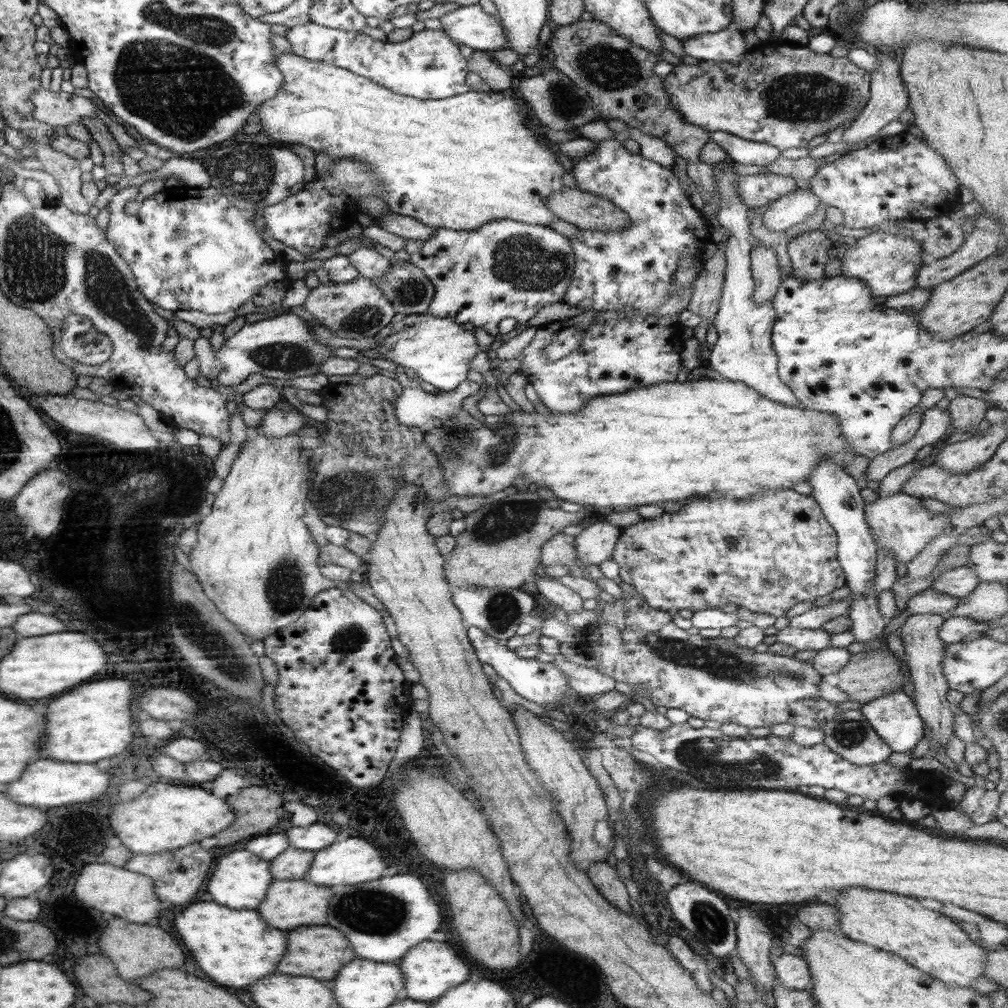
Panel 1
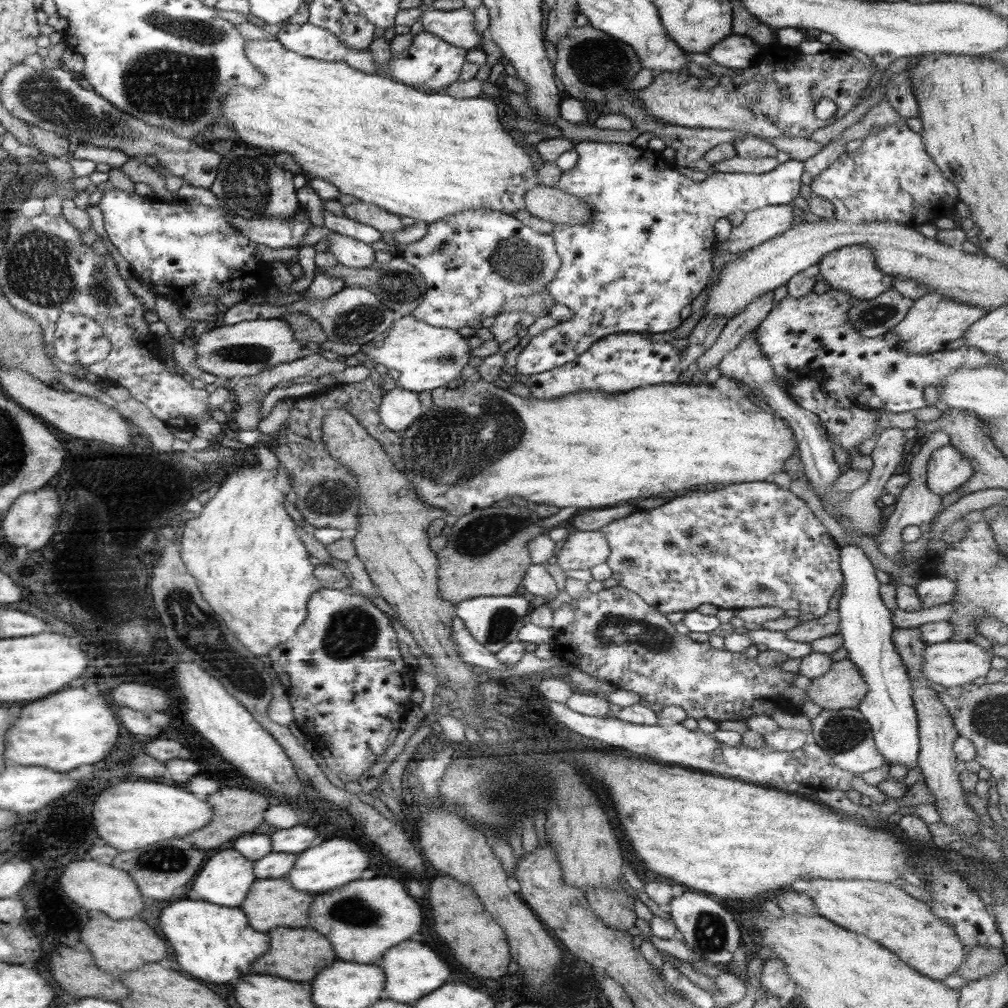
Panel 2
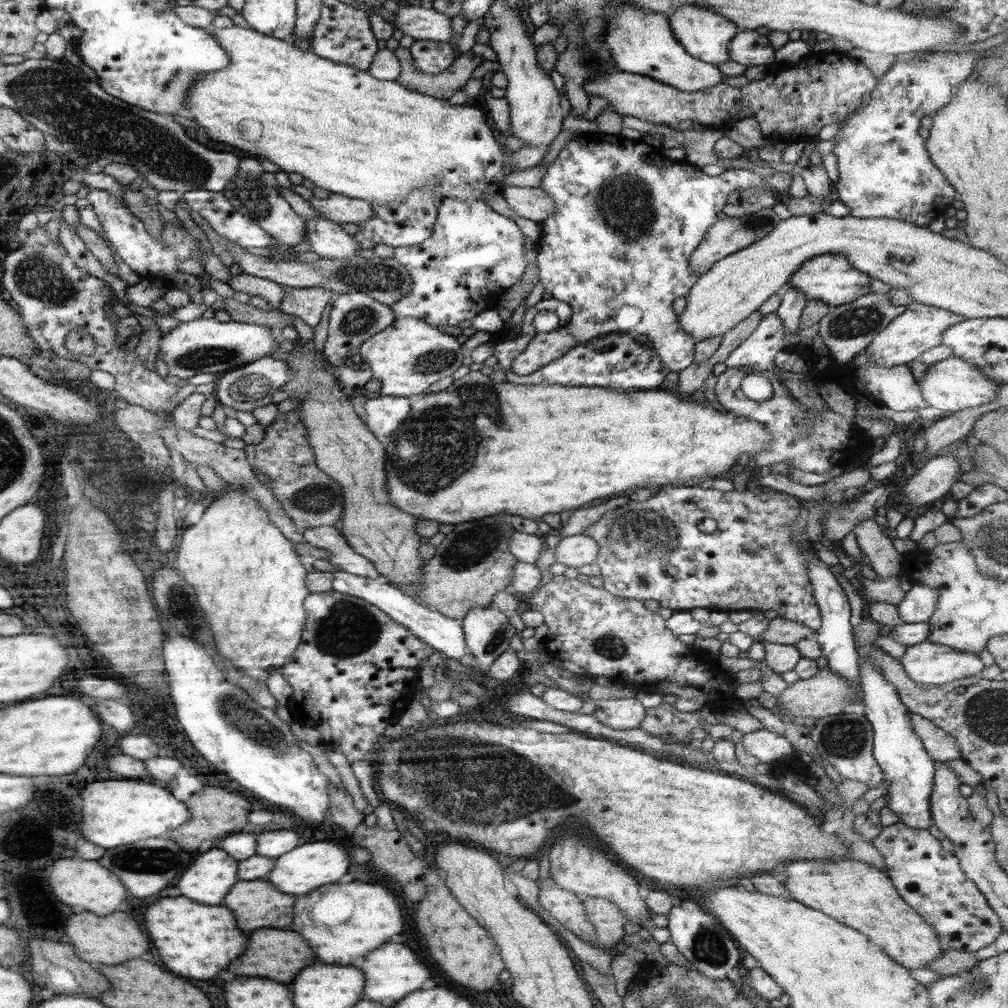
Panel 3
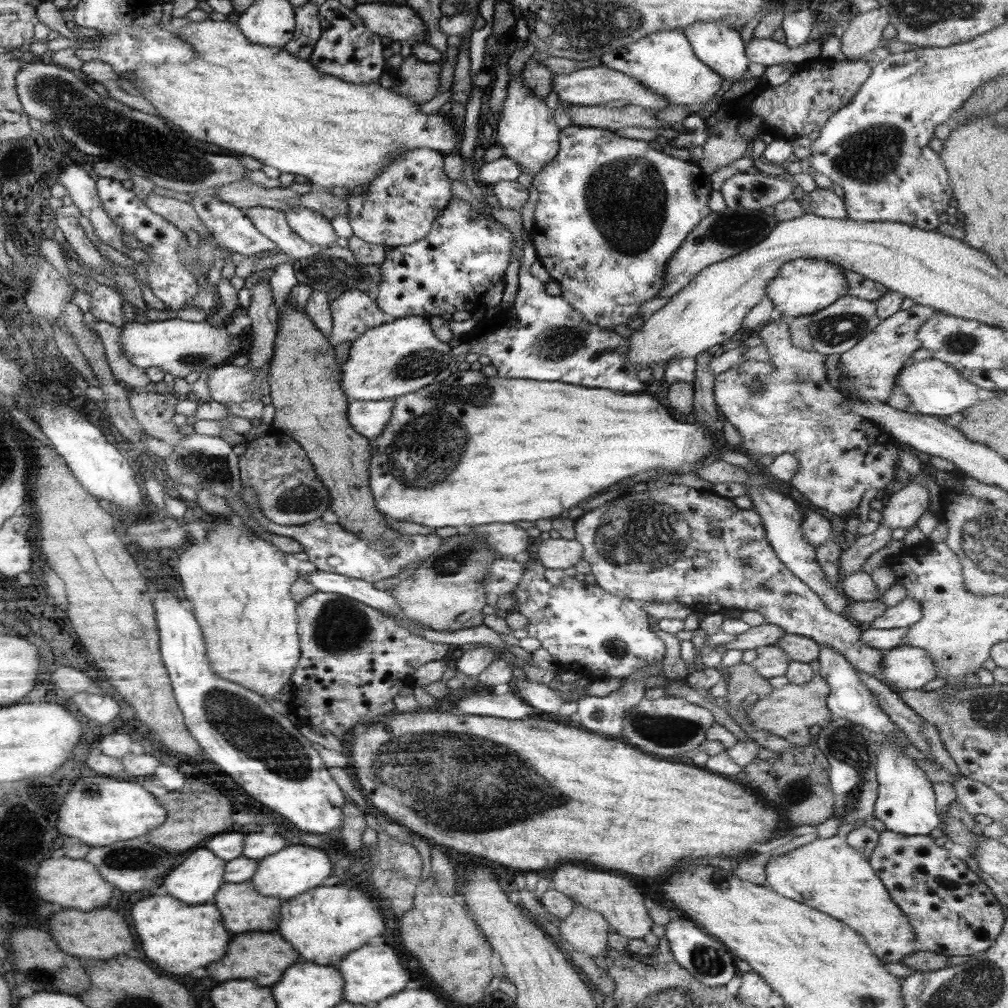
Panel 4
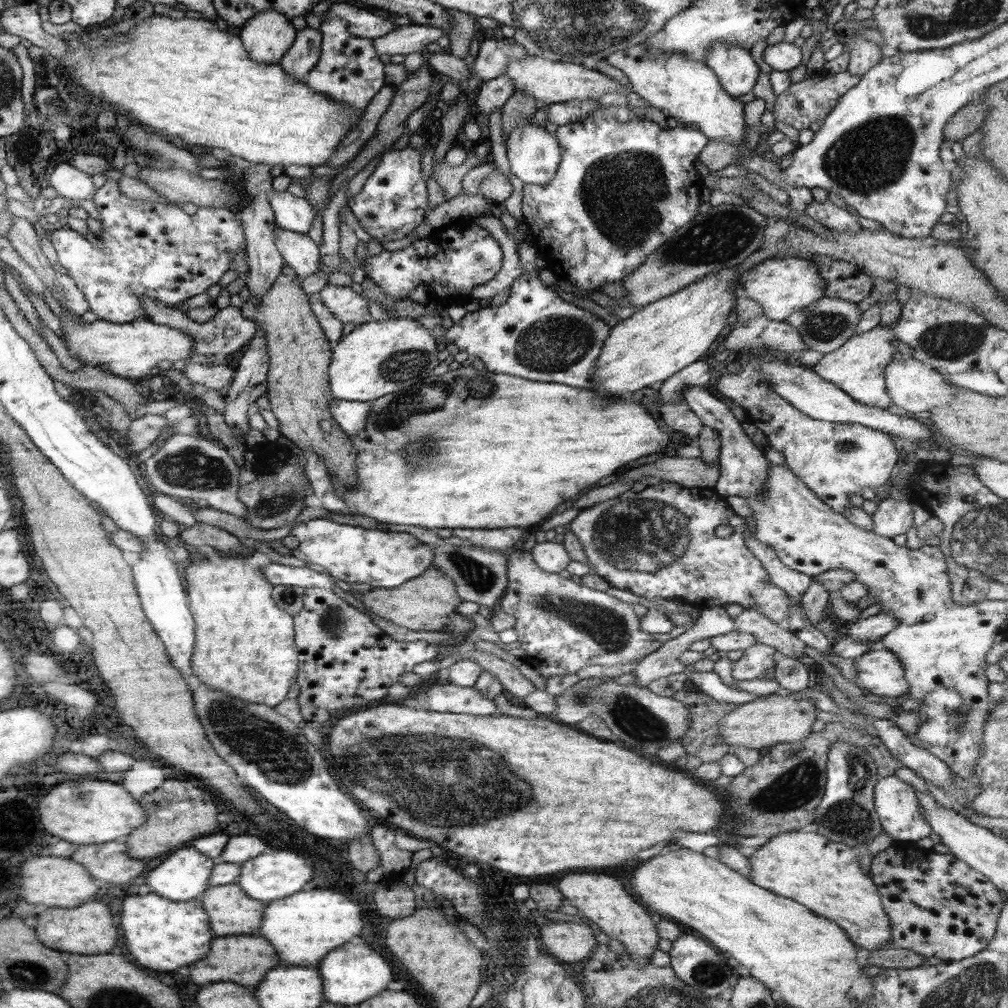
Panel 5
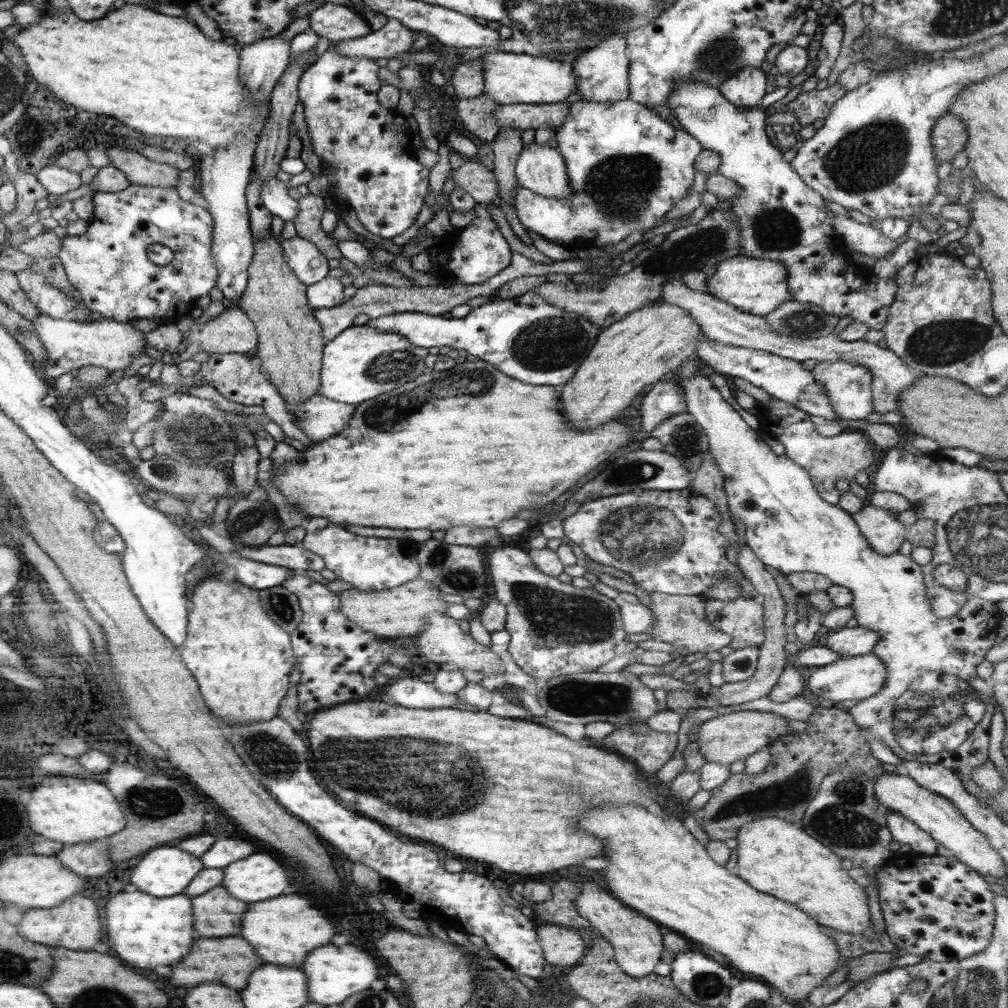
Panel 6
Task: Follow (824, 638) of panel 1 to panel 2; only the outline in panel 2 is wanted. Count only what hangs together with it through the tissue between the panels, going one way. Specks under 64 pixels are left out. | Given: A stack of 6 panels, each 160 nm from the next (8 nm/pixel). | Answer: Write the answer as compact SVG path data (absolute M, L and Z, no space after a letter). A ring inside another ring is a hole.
M766 629L746 630L746 634L753 640L753 644L766 644L768 649L783 652L789 658L802 658L811 653L811 644L796 642L785 632Z

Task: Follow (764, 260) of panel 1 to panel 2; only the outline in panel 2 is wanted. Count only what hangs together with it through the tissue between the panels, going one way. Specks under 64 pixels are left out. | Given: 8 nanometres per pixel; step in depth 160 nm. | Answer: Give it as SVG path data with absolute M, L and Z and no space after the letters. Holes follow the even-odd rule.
M766 292L756 300L751 300L746 310L728 320L716 343L698 358L699 368L706 373L710 367L717 366L730 350L737 348L742 340L746 340L750 333L760 326L772 308L774 308L773 292Z

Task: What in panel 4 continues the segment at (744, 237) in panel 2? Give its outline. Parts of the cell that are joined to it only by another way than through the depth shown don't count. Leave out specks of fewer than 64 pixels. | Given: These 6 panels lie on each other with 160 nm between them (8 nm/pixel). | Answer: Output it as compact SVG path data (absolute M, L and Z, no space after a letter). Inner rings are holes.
M727 208L723 213L711 213L703 218L689 234L686 242L671 256L664 272L664 287L656 297L674 297L683 290L707 266L715 262L726 260L746 250L752 244L759 243L766 237L772 221L762 212L751 210L731 210Z

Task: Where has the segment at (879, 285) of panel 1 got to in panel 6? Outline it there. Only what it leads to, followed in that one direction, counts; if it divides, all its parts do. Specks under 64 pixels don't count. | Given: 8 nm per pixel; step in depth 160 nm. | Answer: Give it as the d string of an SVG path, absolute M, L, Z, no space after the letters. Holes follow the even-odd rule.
M738 255L716 264L715 274L707 276L705 284L710 296L732 304L742 312L764 317L778 309L782 303L792 301L790 288L786 284L788 272L783 262Z

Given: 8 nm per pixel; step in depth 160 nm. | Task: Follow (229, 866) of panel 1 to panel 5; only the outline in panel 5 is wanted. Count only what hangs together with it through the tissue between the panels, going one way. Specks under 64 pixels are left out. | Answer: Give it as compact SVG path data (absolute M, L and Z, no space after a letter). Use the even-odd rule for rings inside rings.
M193 846L179 848L176 852L170 852L166 856L157 859L156 868L148 874L146 882L150 884L152 892L162 894L164 898L174 898L174 902L186 902L198 898L211 882L212 866L216 865L216 860L208 858L205 854L200 854Z

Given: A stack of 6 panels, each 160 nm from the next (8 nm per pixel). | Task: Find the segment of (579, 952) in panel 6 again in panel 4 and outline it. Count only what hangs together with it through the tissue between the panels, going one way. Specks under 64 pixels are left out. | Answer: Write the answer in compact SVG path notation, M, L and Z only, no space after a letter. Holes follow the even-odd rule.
M576 905L575 909L570 913L568 918L561 920L559 924L560 936L568 942L568 944L562 944L559 941L555 942L565 949L570 946L571 950L583 952L590 956L598 956L598 954L604 954L606 950L609 950L608 932L612 930L611 926L607 923L607 920L595 910L590 910L582 905Z

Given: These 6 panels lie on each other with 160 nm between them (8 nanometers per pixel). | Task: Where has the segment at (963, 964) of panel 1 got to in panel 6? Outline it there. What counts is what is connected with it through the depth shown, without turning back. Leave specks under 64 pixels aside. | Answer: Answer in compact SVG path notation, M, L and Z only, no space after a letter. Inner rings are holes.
M760 818L744 825L735 839L738 841L736 875L754 890L796 905L826 928L858 935L871 927L869 900L863 886L842 868L844 858L806 834L803 828L785 819Z

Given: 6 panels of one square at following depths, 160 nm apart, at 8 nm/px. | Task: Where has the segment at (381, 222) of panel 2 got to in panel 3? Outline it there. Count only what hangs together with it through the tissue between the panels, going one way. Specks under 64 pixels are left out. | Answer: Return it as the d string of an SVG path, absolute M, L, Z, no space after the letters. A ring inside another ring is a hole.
M332 193L327 198L312 197L306 199L309 205L314 205L326 218L335 223L358 224L373 217L371 203L362 199L348 198L347 196Z

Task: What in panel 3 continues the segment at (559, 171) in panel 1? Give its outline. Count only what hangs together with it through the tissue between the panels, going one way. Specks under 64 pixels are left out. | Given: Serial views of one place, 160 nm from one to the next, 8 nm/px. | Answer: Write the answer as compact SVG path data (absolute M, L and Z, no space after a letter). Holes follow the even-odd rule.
M233 25L232 27L215 28L211 33L231 56L231 64L218 74L206 74L206 78L198 78L194 84L194 94L190 94L190 112L194 114L194 120L204 128L206 136L218 142L226 142L230 146L250 150L251 156L268 158L280 167L280 170L290 173L298 172L303 178L311 180L316 186L329 190L334 194L347 196L348 198L362 199L369 203L392 202L399 198L407 198L407 194L413 188L427 188L431 194L439 194L442 199L457 198L458 200L484 200L487 194L503 194L503 190L496 190L498 184L503 184L506 177L511 173L509 165L510 153L506 148L500 148L500 143L494 137L490 126L486 123L484 112L473 102L464 105L453 105L449 99L436 98L418 91L409 89L407 86L398 84L392 80L378 80L347 64L334 62L314 54L312 50L300 50L292 42L274 38L267 34Z

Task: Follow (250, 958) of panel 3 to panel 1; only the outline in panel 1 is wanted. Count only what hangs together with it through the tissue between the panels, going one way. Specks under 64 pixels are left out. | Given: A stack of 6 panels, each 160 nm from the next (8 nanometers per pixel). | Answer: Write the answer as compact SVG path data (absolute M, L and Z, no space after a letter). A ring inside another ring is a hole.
M327 924L292 930L290 942L294 942L294 946L290 946L286 962L282 962L282 974L314 974L318 980L334 980L338 976L338 970L357 957L346 935Z

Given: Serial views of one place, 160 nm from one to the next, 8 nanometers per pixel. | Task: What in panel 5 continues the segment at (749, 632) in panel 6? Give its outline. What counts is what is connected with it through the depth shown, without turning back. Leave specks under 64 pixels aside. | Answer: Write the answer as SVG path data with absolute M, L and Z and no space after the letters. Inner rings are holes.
M746 609L732 620L740 632L753 634L758 644L765 644L776 649L781 656L800 658L807 644L802 642L791 630L785 629L781 624L772 622L756 609Z

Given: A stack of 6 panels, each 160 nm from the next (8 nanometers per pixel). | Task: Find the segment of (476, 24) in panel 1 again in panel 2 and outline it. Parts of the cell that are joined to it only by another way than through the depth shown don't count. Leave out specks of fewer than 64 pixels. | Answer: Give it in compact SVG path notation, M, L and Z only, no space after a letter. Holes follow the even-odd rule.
M462 7L451 11L428 8L419 16L423 30L437 34L452 46L466 50L480 48L482 35L474 27L474 11Z

